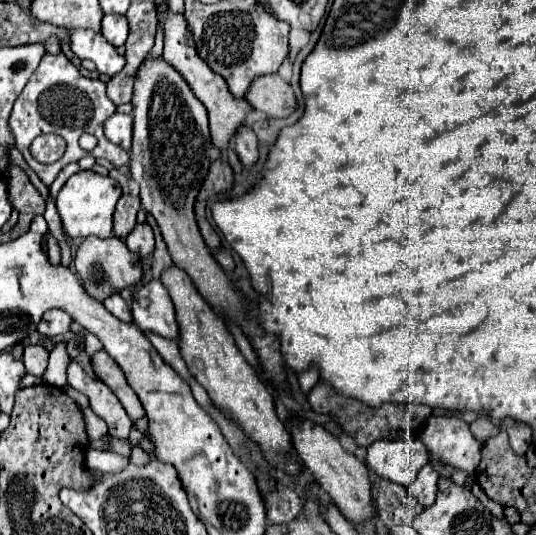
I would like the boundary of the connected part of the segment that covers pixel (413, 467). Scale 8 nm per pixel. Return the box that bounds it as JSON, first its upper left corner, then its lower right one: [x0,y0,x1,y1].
[365,439,429,487]

